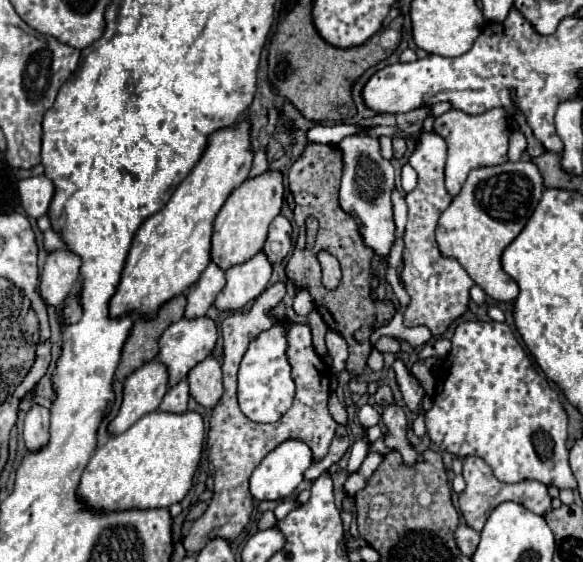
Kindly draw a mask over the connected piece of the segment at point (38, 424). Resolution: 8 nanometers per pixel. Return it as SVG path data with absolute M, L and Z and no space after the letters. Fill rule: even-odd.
M34 404L26 412L24 426L22 426L22 436L24 436L24 442L26 442L28 450L40 450L42 446L46 446L46 442L50 438L48 426L50 426L48 408L44 408L40 404Z

